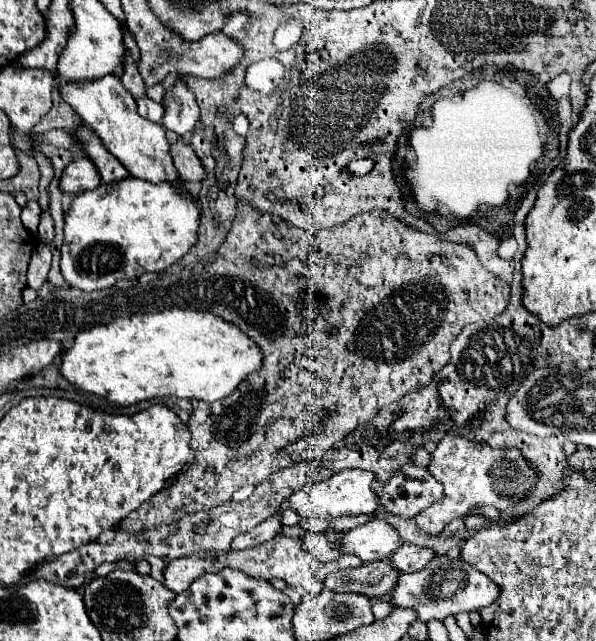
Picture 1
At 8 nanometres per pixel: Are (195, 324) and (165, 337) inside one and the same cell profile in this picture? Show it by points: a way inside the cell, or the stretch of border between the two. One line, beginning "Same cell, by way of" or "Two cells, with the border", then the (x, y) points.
Same cell, by way of (180, 330)

